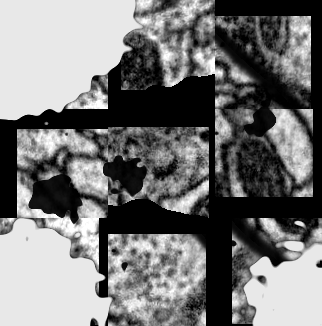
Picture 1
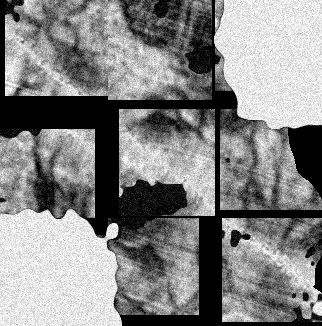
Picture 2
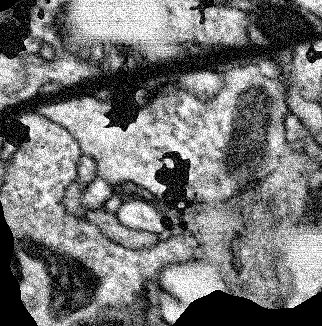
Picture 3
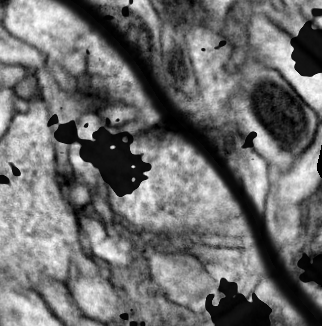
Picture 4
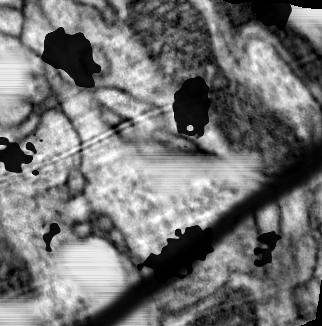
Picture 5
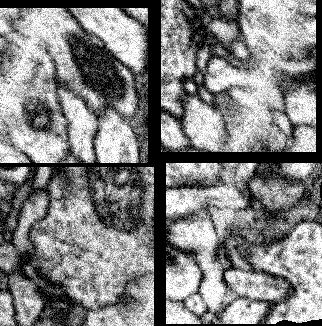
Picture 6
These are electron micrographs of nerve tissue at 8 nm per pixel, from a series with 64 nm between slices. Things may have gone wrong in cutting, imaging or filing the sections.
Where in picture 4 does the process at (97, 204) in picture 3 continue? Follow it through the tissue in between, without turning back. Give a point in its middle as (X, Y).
(80, 194)

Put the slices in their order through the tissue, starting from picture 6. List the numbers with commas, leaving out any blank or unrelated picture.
6, 2, 4, 1, 5, 3

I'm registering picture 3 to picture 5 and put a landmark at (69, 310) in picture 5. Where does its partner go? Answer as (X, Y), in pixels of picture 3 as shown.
(131, 277)

